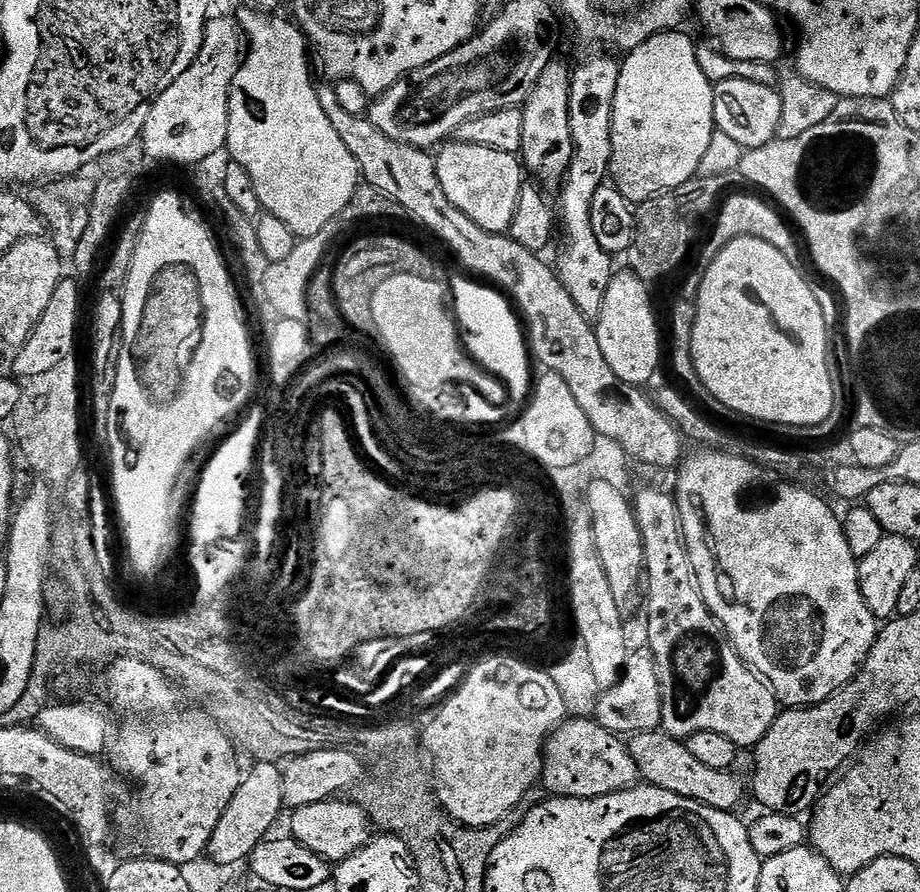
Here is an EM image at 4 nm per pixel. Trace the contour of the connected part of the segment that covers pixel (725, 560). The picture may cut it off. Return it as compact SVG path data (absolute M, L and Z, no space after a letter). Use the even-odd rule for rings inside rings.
M700 450L697 456L692 456L683 461L679 469L680 481L674 487L676 505L680 511L680 530L683 543L692 571L696 574L696 585L700 588L702 598L706 602L711 619L717 620L724 627L726 635L732 639L732 648L737 652L743 663L747 664L776 696L777 705L789 708L810 708L814 704L821 704L823 700L829 700L834 693L844 688L860 672L864 660L870 654L878 635L878 621L874 614L870 614L870 606L862 598L860 589L860 565L858 557L850 554L850 546L846 543L846 534L841 517L820 496L815 496L808 488L796 488L800 486L784 486L780 493L769 502L765 508L747 508L740 501L752 488L752 475L758 472L758 468L749 460L742 457L731 457L728 454Z

